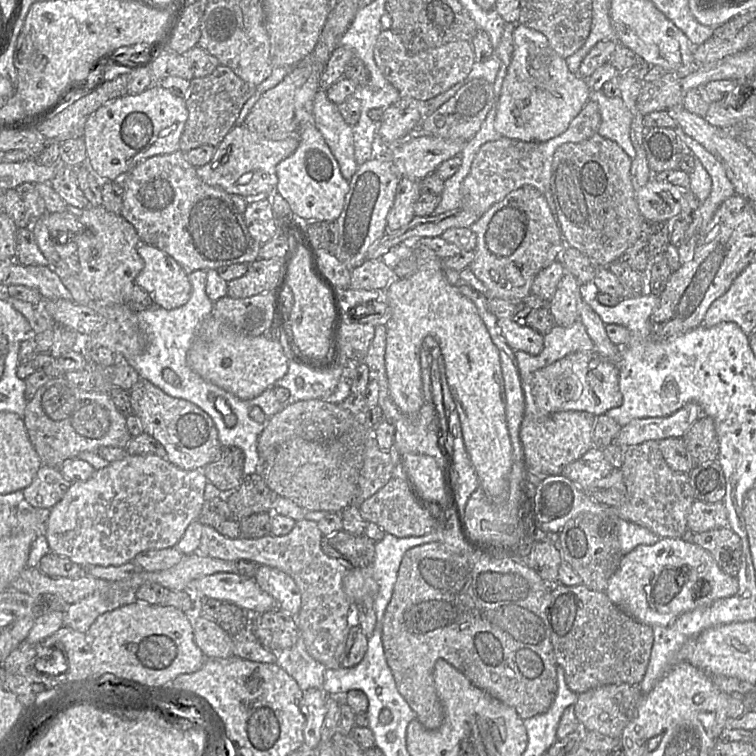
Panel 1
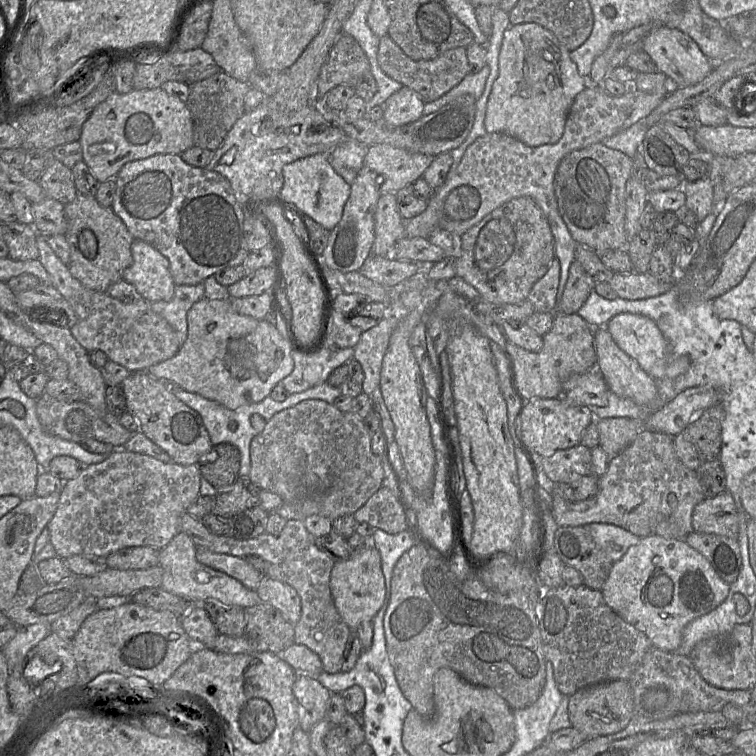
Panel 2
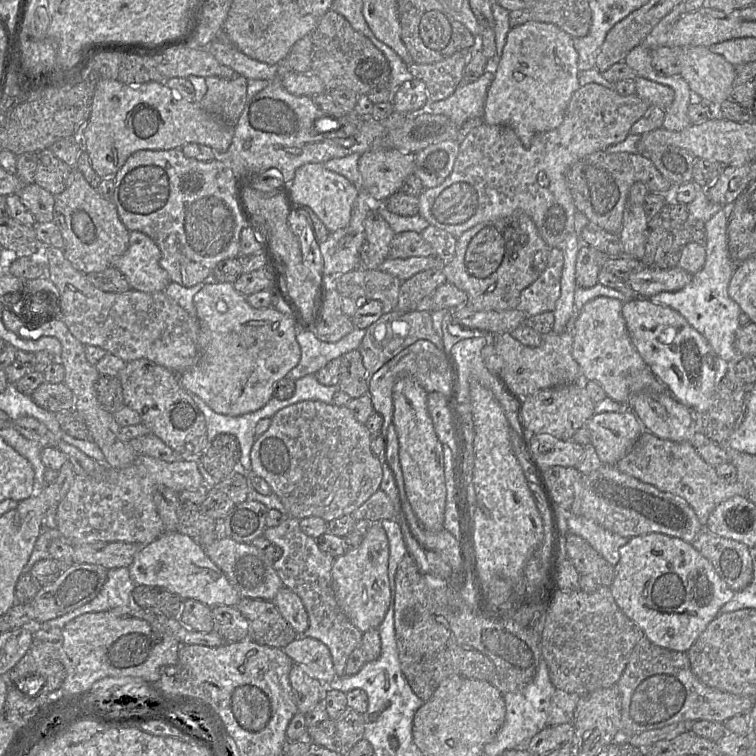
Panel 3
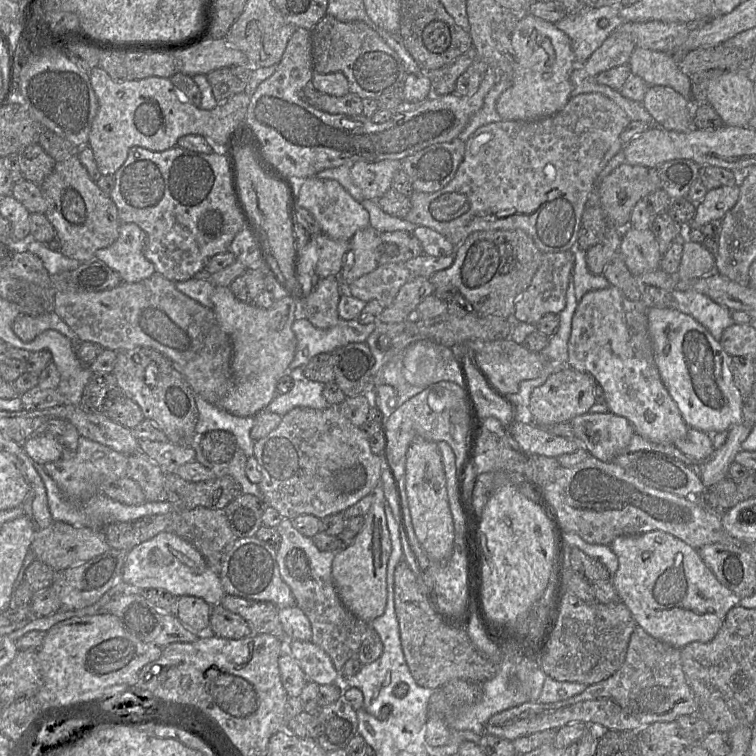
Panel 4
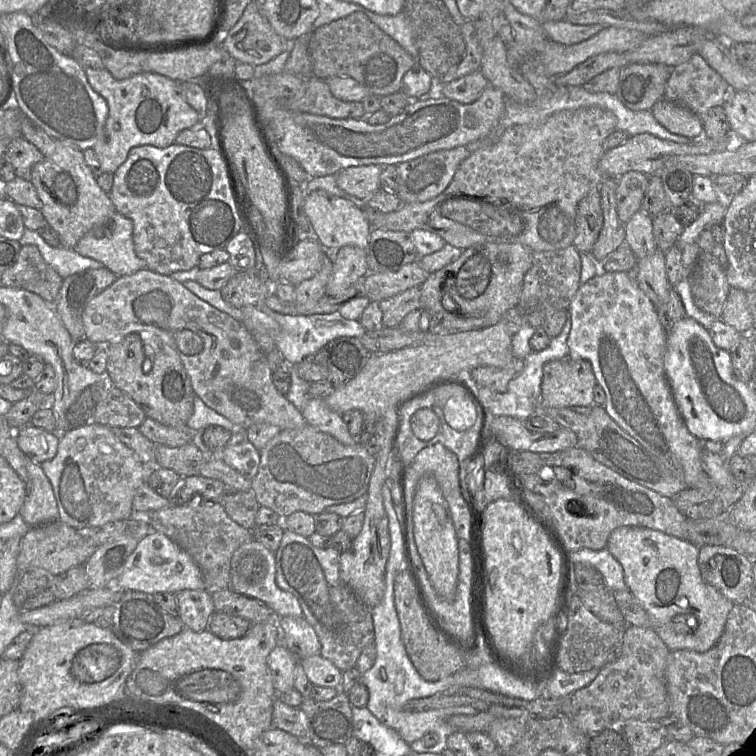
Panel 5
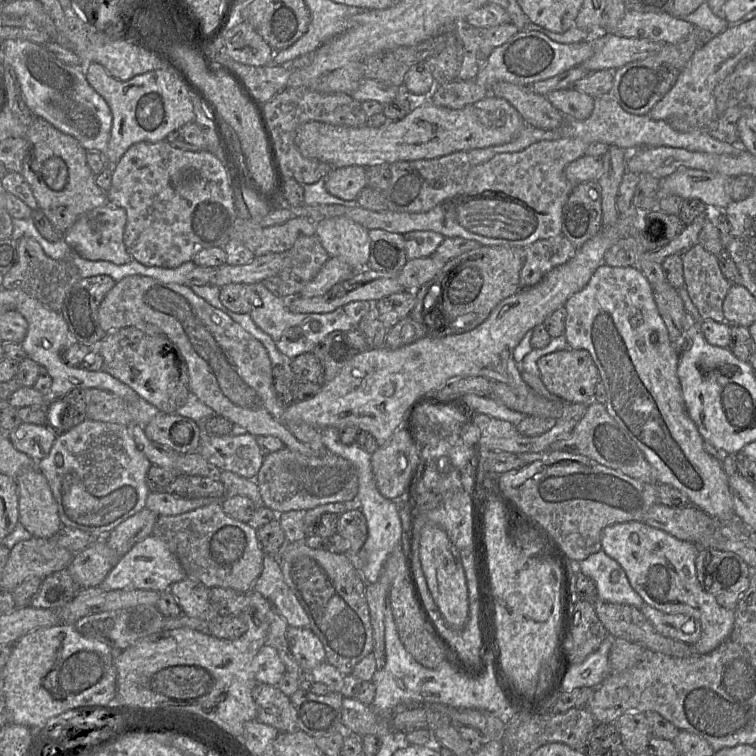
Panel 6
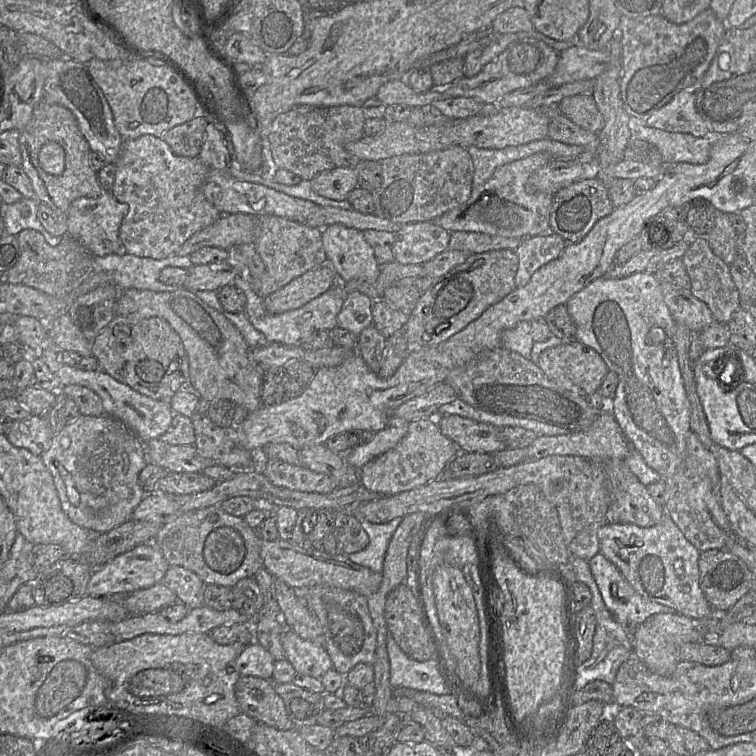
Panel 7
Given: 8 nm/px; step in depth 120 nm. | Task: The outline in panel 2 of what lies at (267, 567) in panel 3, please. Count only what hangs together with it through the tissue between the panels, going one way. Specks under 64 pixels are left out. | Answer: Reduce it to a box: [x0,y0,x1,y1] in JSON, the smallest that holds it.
[196,547,264,591]

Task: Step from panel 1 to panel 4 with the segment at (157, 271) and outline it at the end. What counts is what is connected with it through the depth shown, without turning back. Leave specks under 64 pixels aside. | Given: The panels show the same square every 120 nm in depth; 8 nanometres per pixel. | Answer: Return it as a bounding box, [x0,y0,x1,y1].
[95,223,156,283]

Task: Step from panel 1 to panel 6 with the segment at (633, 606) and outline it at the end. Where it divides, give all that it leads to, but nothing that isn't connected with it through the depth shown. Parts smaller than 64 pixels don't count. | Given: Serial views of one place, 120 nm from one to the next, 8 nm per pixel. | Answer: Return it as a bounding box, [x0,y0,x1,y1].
[601,521,735,654]

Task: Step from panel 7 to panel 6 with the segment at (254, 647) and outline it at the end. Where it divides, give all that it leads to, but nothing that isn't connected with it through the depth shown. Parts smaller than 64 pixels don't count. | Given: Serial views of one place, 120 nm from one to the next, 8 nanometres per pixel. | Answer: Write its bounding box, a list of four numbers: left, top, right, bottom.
[252,644,286,686]

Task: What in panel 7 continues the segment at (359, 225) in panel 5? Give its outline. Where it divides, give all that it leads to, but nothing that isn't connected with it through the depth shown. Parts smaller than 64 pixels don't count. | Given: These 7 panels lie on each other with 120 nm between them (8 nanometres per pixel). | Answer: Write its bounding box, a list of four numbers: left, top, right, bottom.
[322,224,381,283]

